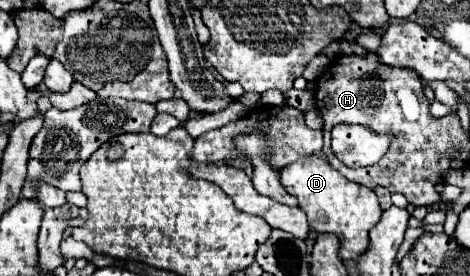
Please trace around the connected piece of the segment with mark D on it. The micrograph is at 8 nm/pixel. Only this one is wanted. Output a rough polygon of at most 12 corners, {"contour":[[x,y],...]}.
{"contour":[[325,158],[279,170],[309,226],[357,260],[381,206]]}

